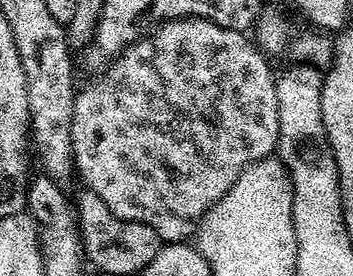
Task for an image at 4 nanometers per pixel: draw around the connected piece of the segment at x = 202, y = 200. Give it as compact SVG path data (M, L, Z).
M194 18L165 21L153 31L153 34L154 36L152 38L152 42L148 36L137 40L130 47L128 47L126 51L120 53L120 55L117 56L111 64L107 65L107 67L105 67L103 71L97 75L101 76L98 77L93 84L86 85L84 89L81 87L79 91L76 92L72 128L73 162L75 164L74 172L78 177L78 180L80 176L81 182L84 183L81 185L83 185L87 191L98 194L98 198L102 198L102 202L106 202L106 206L118 218L129 220L130 222L142 222L146 226L150 226L160 236L161 241L184 242L197 231L200 217L205 216L205 214L207 214L207 212L211 210L213 206L215 206L215 204L217 204L217 202L219 202L221 198L225 196L225 194L227 194L227 192L230 190L230 186L234 186L234 182L238 182L238 178L250 165L252 165L254 162L258 162L259 160L269 159L269 157L271 157L273 153L277 151L280 142L280 127L278 126L278 94L276 93L276 76L274 75L274 71L272 72L271 66L268 65L271 64L269 59L264 55L263 52L260 51L259 48L256 47L255 43L249 37L248 39L246 38L247 35L244 32L238 32L230 30L229 28L220 27L216 23L212 23L209 20Z

